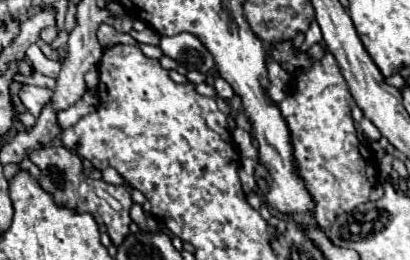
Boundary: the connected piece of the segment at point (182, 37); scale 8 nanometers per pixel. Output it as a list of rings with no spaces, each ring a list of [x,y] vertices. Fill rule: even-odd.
[[[181,32],[177,36],[161,36],[161,50],[173,58],[179,66],[187,70],[197,70],[201,74],[209,74],[215,66],[213,56],[201,44],[201,40],[193,34]]]

